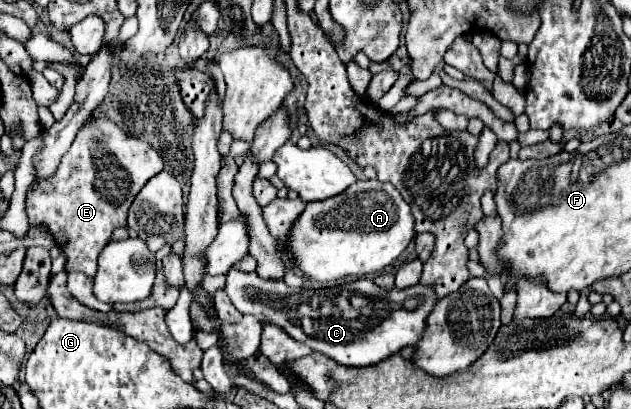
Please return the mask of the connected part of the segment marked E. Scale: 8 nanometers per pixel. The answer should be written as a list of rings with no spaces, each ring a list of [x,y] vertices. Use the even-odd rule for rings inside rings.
[[[91,116],[77,138],[73,140],[71,148],[61,158],[53,178],[45,178],[41,186],[31,186],[27,190],[27,216],[31,226],[45,224],[55,238],[55,244],[65,252],[67,272],[83,272],[89,278],[97,272],[97,256],[101,254],[103,246],[109,242],[115,228],[127,224],[127,210],[137,196],[137,192],[145,186],[145,182],[163,170],[163,160],[147,142],[125,134],[113,120],[109,118],[95,118]]]

